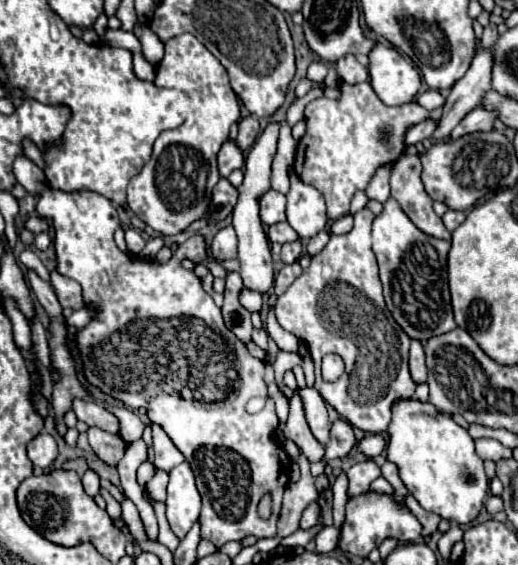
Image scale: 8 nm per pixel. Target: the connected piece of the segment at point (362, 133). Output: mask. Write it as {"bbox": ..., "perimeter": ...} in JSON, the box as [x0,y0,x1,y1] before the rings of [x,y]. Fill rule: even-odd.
{"bbox":[293,80,429,220],"perimeter":[[[339,80],[337,100],[321,96],[305,106],[307,132],[297,144],[293,168],[305,184],[315,186],[323,194],[329,220],[337,220],[349,214],[349,202],[355,190],[367,188],[375,168],[401,156],[405,148],[405,132],[427,118],[429,112],[417,102],[391,108],[377,98],[369,82],[351,86]]]}

